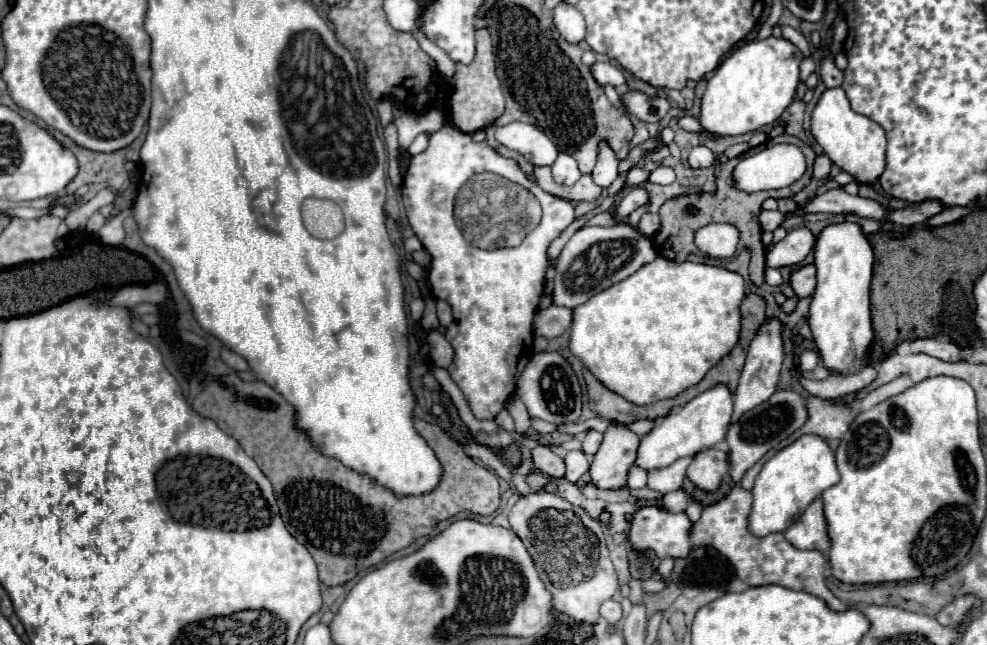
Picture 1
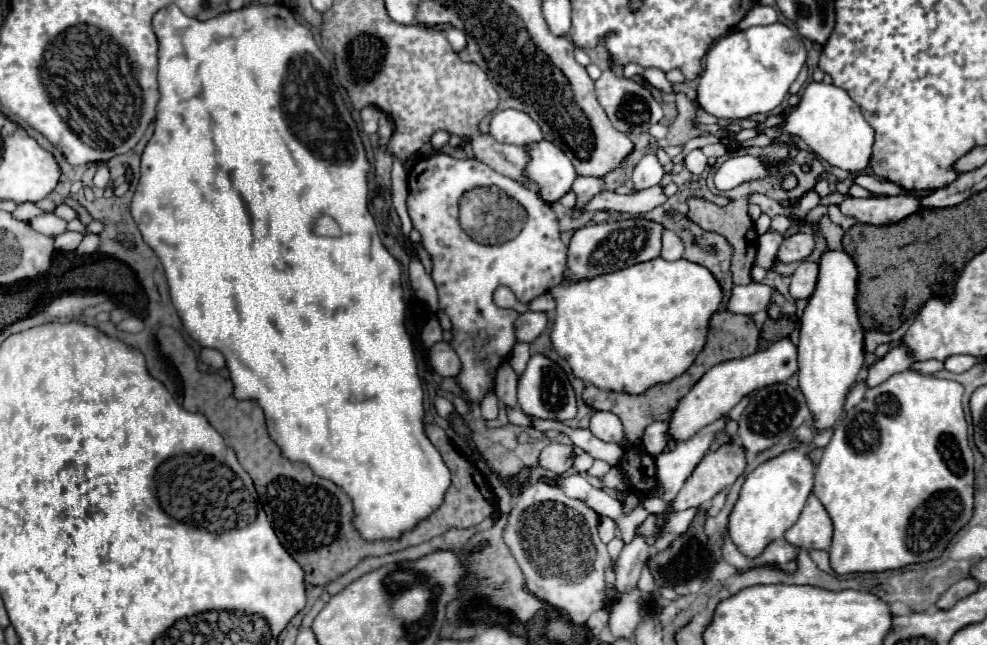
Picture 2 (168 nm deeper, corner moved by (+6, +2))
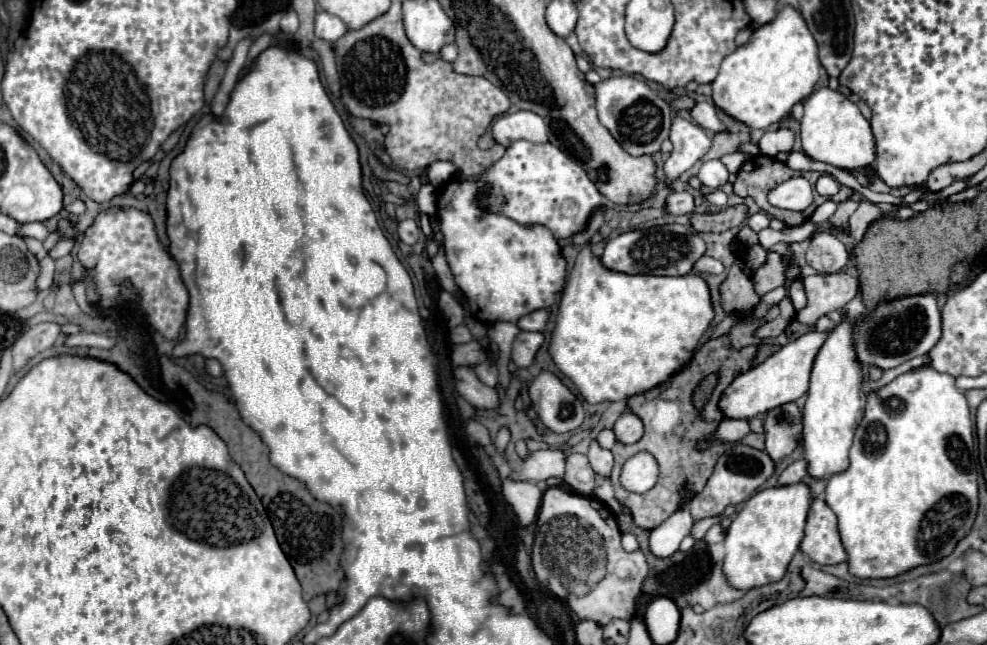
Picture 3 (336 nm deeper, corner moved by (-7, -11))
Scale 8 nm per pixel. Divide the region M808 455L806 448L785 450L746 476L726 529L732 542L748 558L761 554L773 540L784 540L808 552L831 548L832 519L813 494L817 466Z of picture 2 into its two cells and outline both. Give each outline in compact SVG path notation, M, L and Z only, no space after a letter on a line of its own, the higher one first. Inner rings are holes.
M792 448L778 454L775 458L762 462L745 478L739 498L727 520L726 529L737 548L748 558L761 554L773 540L783 540L784 533L793 526L800 517L808 496L813 493L816 464L808 456L806 448Z
M813 493L808 496L800 517L784 533L784 542L804 551L829 551L833 537L832 519Z

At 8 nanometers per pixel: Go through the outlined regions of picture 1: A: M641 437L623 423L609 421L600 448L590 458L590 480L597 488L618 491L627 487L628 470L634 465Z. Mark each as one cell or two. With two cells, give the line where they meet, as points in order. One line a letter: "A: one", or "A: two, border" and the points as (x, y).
A: one

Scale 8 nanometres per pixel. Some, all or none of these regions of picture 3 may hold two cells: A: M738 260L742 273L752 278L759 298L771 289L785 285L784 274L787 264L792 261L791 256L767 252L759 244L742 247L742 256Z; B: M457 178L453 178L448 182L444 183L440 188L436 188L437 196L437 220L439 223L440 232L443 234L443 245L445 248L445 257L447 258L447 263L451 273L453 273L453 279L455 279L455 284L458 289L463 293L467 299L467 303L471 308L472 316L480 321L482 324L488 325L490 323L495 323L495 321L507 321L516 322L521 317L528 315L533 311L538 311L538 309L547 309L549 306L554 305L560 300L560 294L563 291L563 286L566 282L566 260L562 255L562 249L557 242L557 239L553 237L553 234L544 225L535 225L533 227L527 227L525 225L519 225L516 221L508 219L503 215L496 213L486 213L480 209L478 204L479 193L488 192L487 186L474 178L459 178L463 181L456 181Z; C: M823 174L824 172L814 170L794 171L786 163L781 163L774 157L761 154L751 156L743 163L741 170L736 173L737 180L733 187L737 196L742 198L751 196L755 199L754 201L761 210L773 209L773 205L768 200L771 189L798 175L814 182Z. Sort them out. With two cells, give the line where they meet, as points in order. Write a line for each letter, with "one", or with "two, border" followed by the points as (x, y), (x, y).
A: two, border (768, 252), (767, 260), (752, 275), (752, 278)
B: one
C: one

